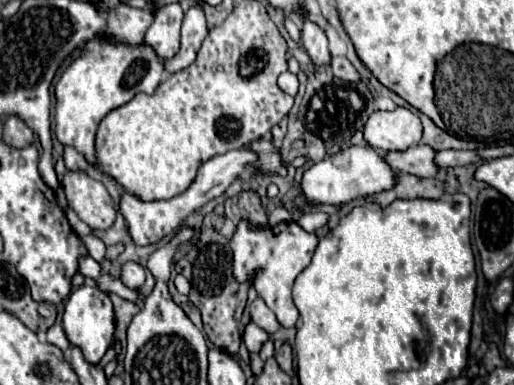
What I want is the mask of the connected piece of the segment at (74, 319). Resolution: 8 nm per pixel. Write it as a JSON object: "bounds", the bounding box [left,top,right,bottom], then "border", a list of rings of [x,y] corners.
{"bounds":[62,285,114,365],"border":[[[82,285],[78,289],[74,289],[66,301],[64,307],[64,315],[62,315],[62,325],[64,325],[64,333],[68,337],[68,341],[76,347],[82,349],[84,359],[92,365],[96,365],[102,355],[106,353],[106,349],[112,343],[112,335],[114,335],[114,305],[110,301],[110,297],[100,291],[98,287],[88,287]]]}

